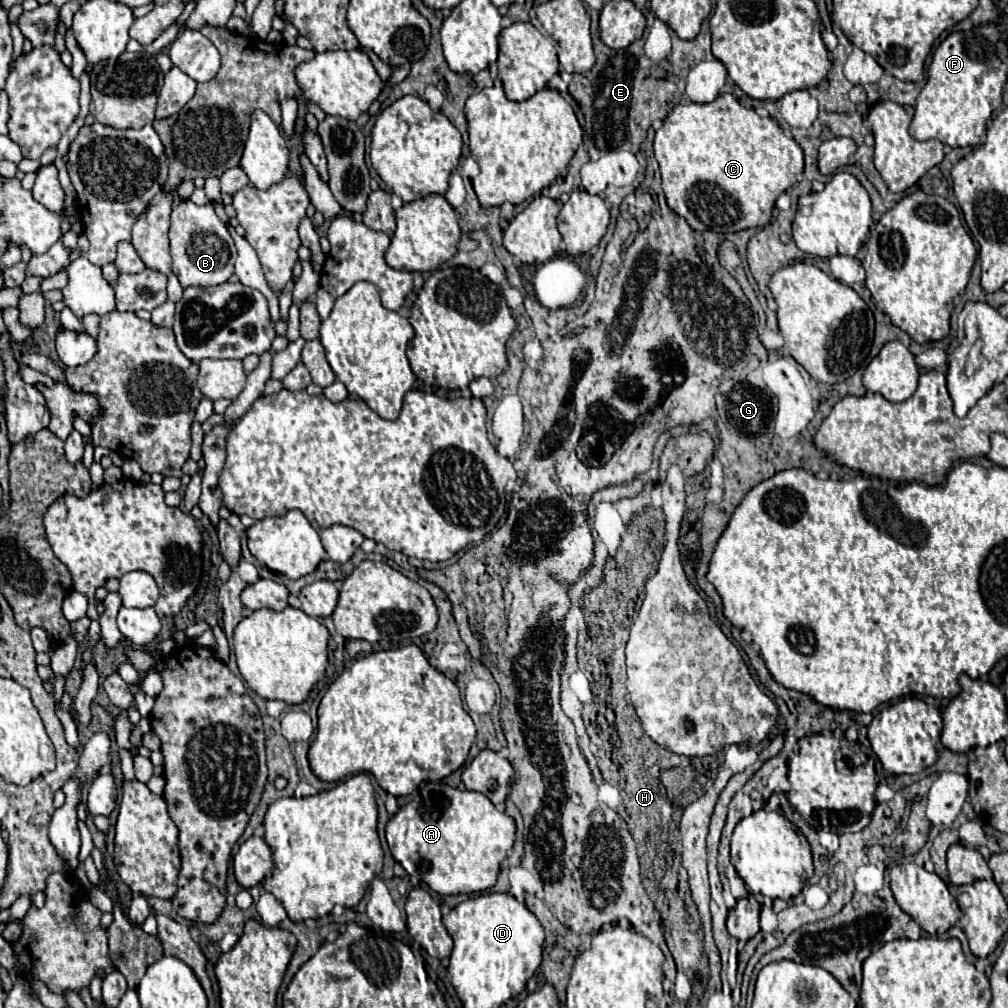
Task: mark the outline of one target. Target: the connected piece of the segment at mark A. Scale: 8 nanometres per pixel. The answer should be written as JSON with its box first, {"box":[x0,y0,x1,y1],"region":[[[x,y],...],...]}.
{"box":[386,782,516,896],"region":[[[426,782],[416,794],[386,826],[394,860],[440,896],[474,894],[492,888],[500,872],[500,860],[506,858],[516,838],[514,820],[498,812],[484,794],[450,788],[444,782]]]}

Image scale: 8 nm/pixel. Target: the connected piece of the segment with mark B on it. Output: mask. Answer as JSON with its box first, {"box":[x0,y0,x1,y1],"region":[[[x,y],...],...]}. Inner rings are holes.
{"box":[168,200,236,288],"region":[[[180,200],[172,210],[172,226],[168,238],[172,274],[180,280],[182,288],[216,286],[228,282],[228,278],[232,276],[236,262],[236,246],[210,204],[198,206],[192,200]]]}

